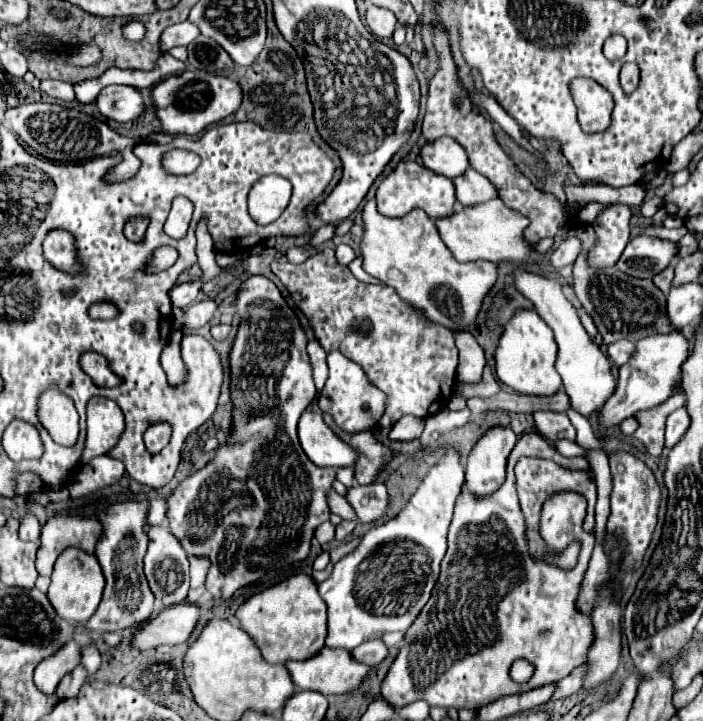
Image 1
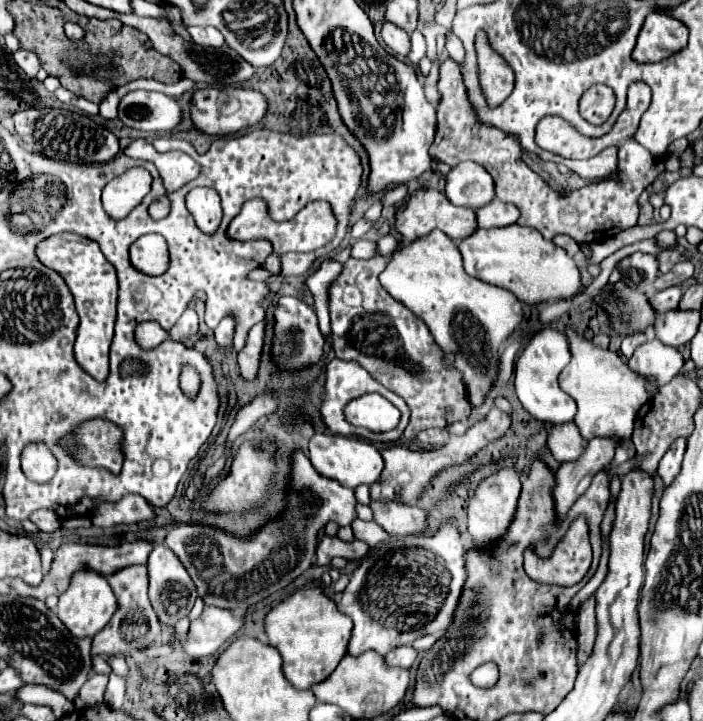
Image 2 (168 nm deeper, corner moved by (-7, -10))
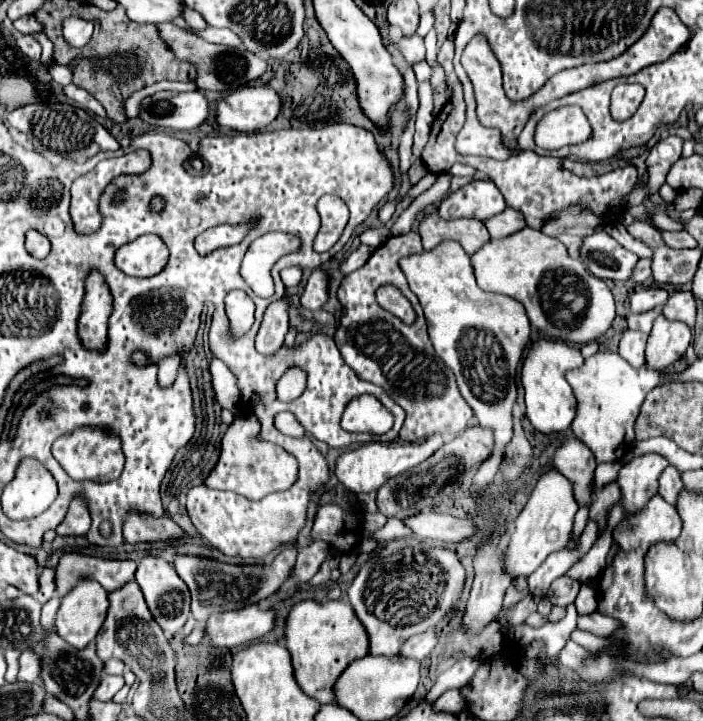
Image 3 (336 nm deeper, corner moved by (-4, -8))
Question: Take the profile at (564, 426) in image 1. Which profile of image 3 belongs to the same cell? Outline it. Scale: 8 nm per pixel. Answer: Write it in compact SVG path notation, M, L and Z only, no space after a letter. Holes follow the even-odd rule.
M567 437L555 453L555 469L573 485L573 495L579 505L591 505L593 471L597 463L593 453L575 437Z

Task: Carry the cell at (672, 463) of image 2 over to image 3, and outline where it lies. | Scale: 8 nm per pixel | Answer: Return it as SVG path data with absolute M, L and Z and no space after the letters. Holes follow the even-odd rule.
M669 465L669 467L663 471L661 479L659 479L659 495L661 495L669 505L677 505L677 497L679 497L679 493L681 493L681 489L683 489L683 483L681 483L679 471L677 471L673 465Z

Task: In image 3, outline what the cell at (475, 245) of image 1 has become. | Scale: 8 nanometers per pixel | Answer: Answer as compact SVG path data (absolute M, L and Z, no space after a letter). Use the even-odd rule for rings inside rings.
M525 227L505 239L491 239L471 255L477 283L483 291L501 293L523 303L531 325L549 339L585 345L601 337L615 319L613 293L603 279L591 275L579 259L569 257L567 247L539 229Z

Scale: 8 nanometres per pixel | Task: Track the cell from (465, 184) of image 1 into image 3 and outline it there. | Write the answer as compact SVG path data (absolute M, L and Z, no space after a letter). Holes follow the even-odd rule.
M507 207L503 213L485 221L485 227L493 239L503 239L503 237L509 237L509 235L525 229L527 223L523 221L523 213Z

